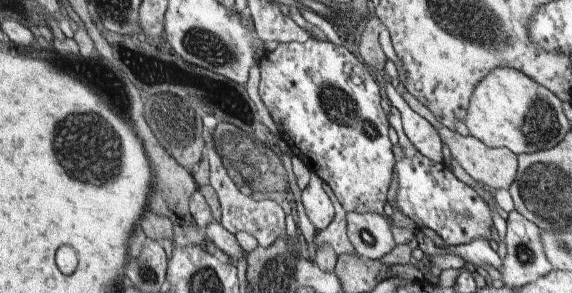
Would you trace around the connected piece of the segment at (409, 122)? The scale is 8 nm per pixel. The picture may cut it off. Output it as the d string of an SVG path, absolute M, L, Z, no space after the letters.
M385 77L383 78L385 82L385 95L388 95L392 106L400 111L403 131L408 139L410 139L412 145L431 161L445 161L443 159L444 153L442 153L444 145L440 137L438 137L436 129L424 117L421 117L410 108L410 105L406 103L397 91L397 86Z

